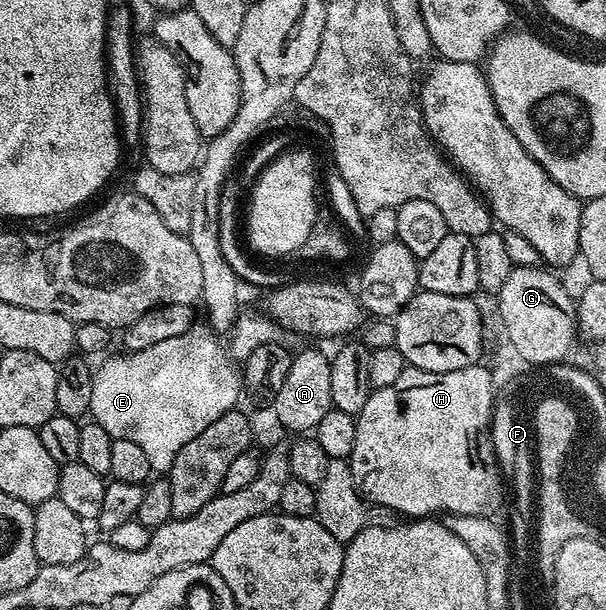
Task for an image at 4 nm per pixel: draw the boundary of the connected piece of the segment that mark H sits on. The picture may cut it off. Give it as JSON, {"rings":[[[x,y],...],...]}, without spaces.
{"rings":[[[477,363],[462,367],[462,371],[445,373],[405,367],[390,387],[373,389],[366,407],[355,414],[354,451],[350,458],[356,490],[365,502],[405,513],[403,516],[408,519],[428,519],[439,509],[479,517],[495,514],[504,497],[504,485],[500,482],[502,470],[492,446],[492,371],[482,366]]]}

